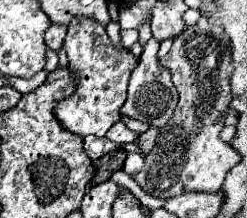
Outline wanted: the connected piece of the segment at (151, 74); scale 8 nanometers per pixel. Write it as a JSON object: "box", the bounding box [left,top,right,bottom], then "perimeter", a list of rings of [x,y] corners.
{"box":[121,38,177,128],"perimeter":[[[153,38],[143,46],[143,54],[139,58],[139,64],[131,74],[129,96],[121,108],[121,114],[135,118],[139,122],[145,122],[149,126],[165,128],[171,122],[175,106],[177,106],[177,88],[171,80],[171,72],[159,64],[157,50],[159,50],[159,42]]]}

